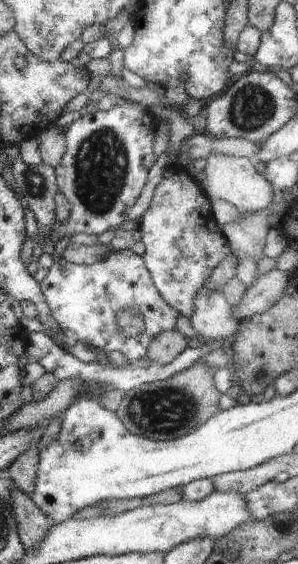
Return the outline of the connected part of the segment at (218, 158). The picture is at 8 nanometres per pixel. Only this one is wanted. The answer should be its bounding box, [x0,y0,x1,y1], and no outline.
[202,153,276,212]

